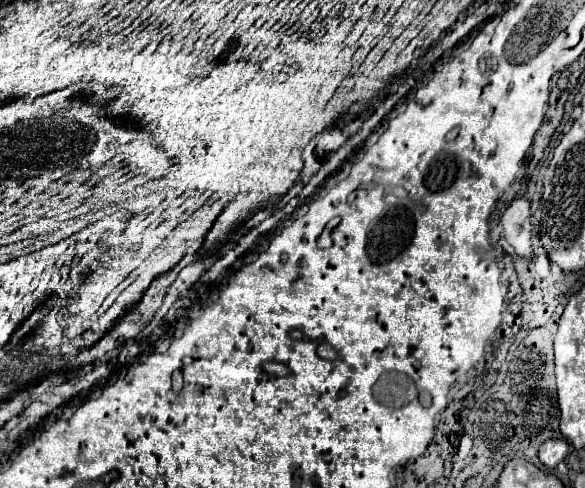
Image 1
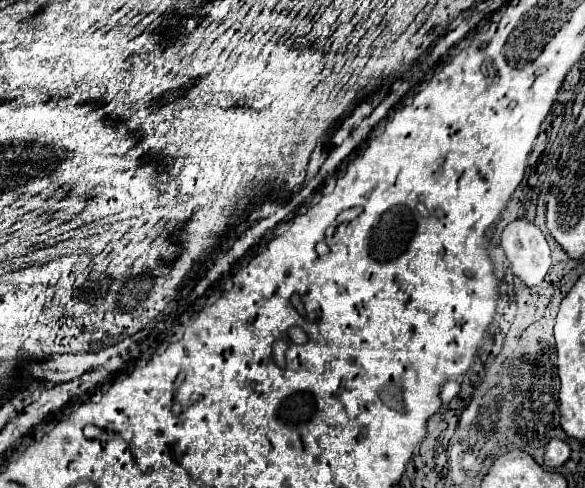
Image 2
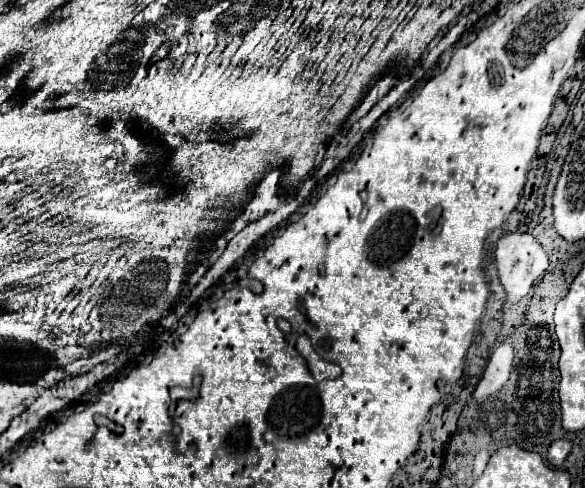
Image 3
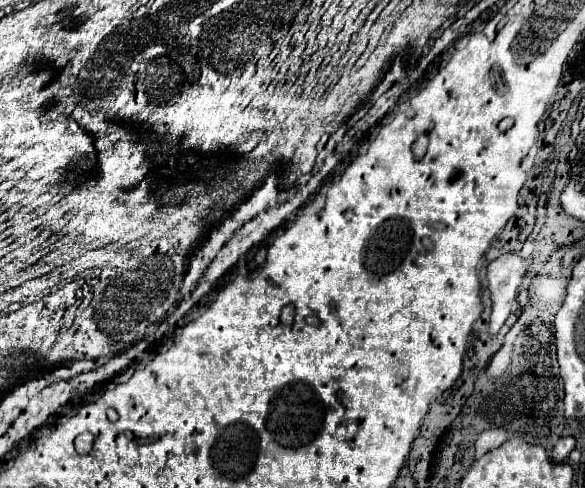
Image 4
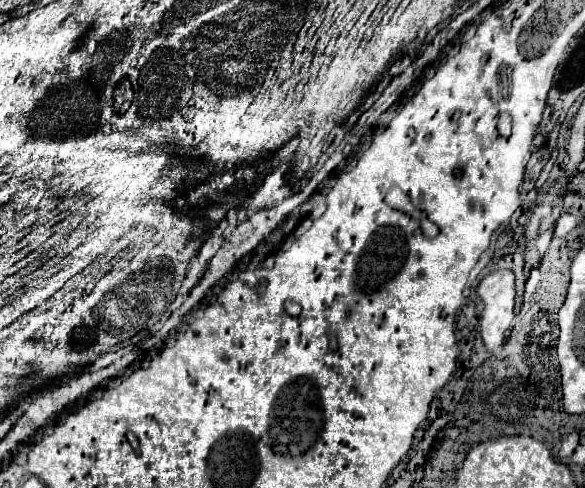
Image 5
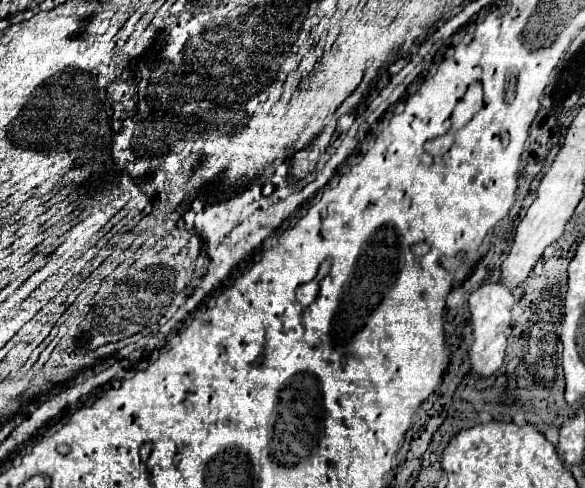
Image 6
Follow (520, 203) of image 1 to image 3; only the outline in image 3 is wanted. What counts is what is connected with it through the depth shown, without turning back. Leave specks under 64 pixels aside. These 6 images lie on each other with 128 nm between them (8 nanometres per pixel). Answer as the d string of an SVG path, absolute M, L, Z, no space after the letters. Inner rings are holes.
M510 232L502 236L498 240L494 256L496 256L496 270L498 270L500 284L506 290L504 310L508 310L512 304L516 304L516 300L524 298L528 290L544 276L544 272L548 270L548 256L542 250L540 242L532 238L532 234L520 234L520 232Z

